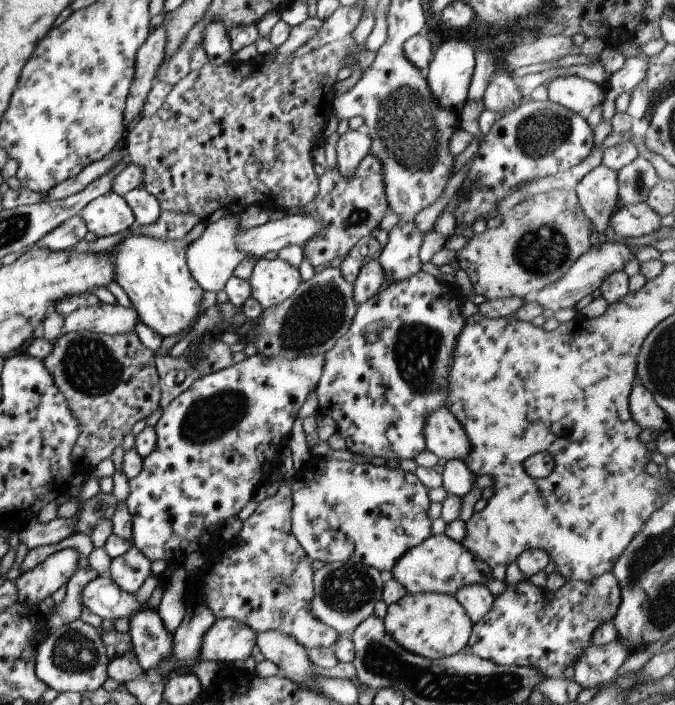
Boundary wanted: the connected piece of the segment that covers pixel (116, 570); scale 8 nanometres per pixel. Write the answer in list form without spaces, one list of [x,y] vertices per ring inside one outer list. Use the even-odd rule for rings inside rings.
[[[132,546],[126,553],[112,559],[108,576],[126,592],[135,594],[151,575],[152,561]]]

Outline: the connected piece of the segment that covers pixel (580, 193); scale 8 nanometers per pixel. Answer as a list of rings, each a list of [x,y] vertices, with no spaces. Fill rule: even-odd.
[[[598,165],[588,172],[575,188],[580,208],[601,232],[609,225],[618,204],[618,172]]]

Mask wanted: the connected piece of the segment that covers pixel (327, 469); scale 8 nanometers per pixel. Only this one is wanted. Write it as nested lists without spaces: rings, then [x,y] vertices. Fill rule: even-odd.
[[[325,458],[324,468],[310,468],[296,472],[289,482],[292,488],[291,528],[296,540],[302,545],[311,561],[333,564],[362,564],[372,566],[389,576],[396,562],[407,550],[422,544],[430,537],[432,520],[428,517],[431,504],[427,488],[416,478],[414,473],[399,468],[388,468],[386,465],[374,466],[357,464],[350,460]]]

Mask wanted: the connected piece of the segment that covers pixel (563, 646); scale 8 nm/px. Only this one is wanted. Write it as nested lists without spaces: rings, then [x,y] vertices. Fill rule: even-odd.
[[[611,572],[602,574],[590,582],[570,580],[555,592],[546,587],[537,587],[530,580],[519,584],[508,584],[500,596],[495,596],[494,606],[472,627],[472,634],[461,651],[494,662],[498,665],[531,666],[544,674],[544,679],[562,677],[564,670],[582,656],[592,644],[592,632],[606,620],[614,618],[620,606],[620,586]]]

